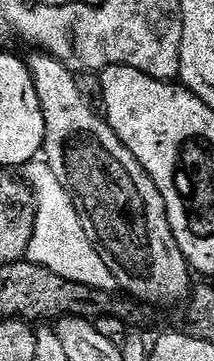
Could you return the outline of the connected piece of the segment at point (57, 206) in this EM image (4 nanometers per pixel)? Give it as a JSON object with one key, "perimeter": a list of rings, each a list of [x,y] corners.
{"perimeter":[[[37,159],[28,162],[22,169],[23,180],[28,182],[36,197],[36,222],[34,235],[30,239],[27,260],[38,267],[46,267],[62,279],[73,281],[75,285],[85,285],[91,289],[112,291],[117,288],[110,267],[100,257],[100,252],[86,235],[84,225],[80,221],[80,212],[72,201],[72,195],[65,189],[64,184],[54,175],[47,160]]]}

